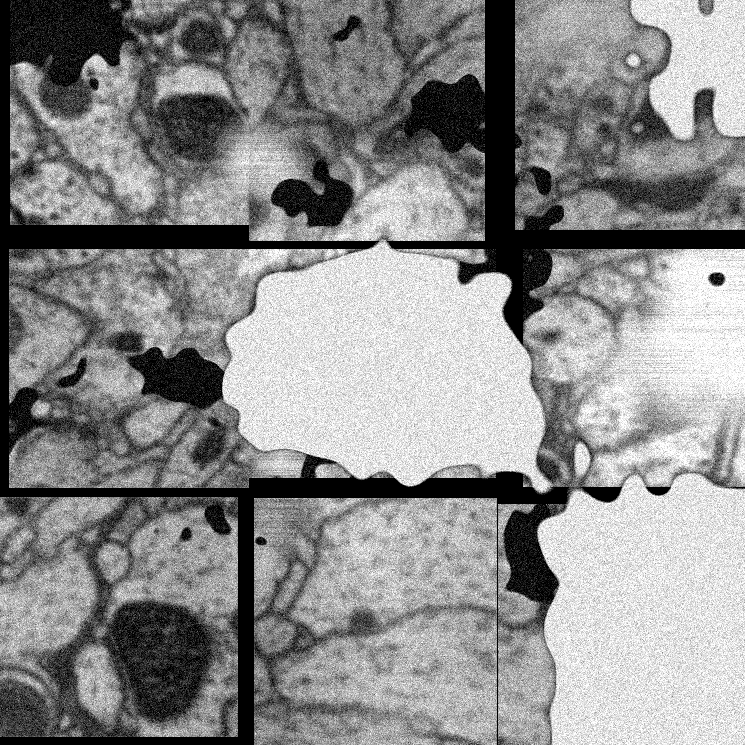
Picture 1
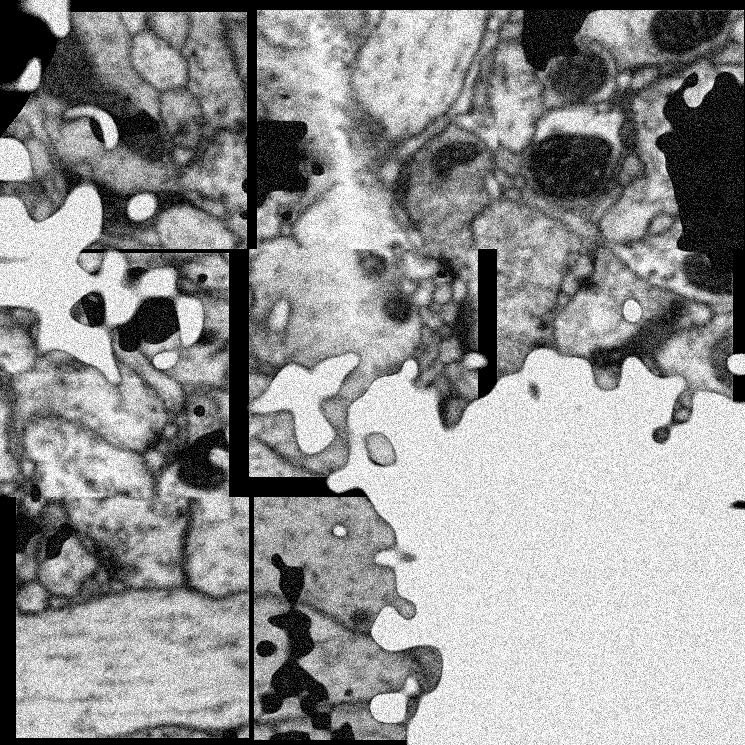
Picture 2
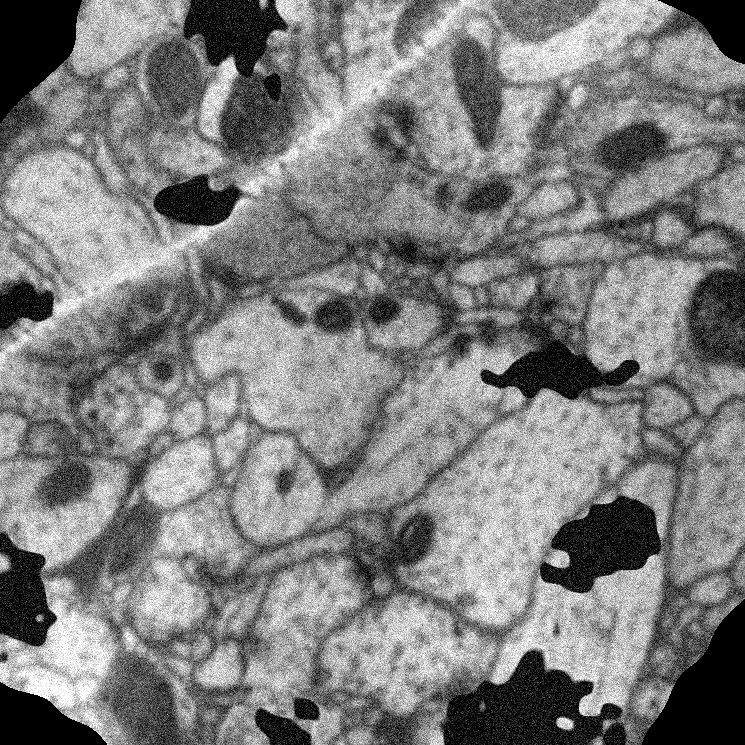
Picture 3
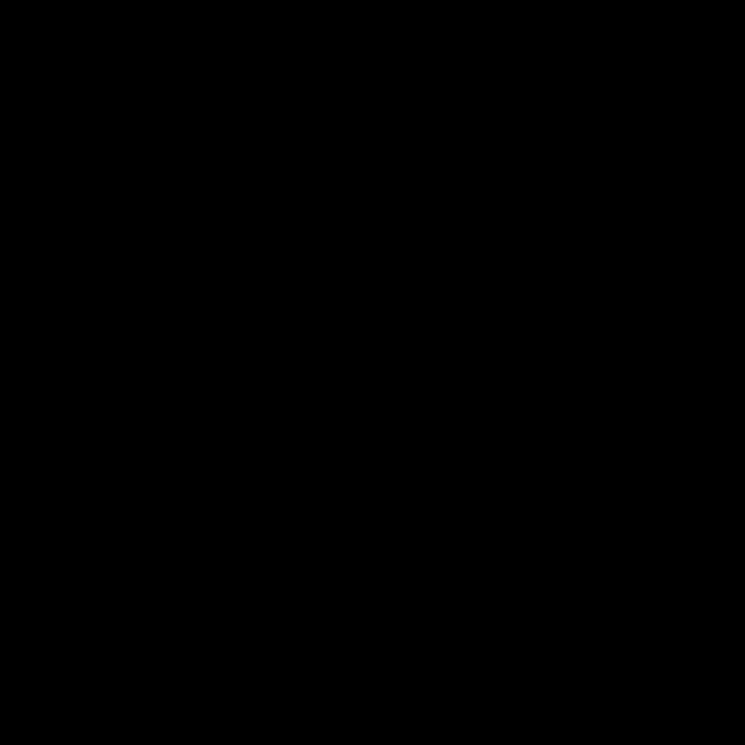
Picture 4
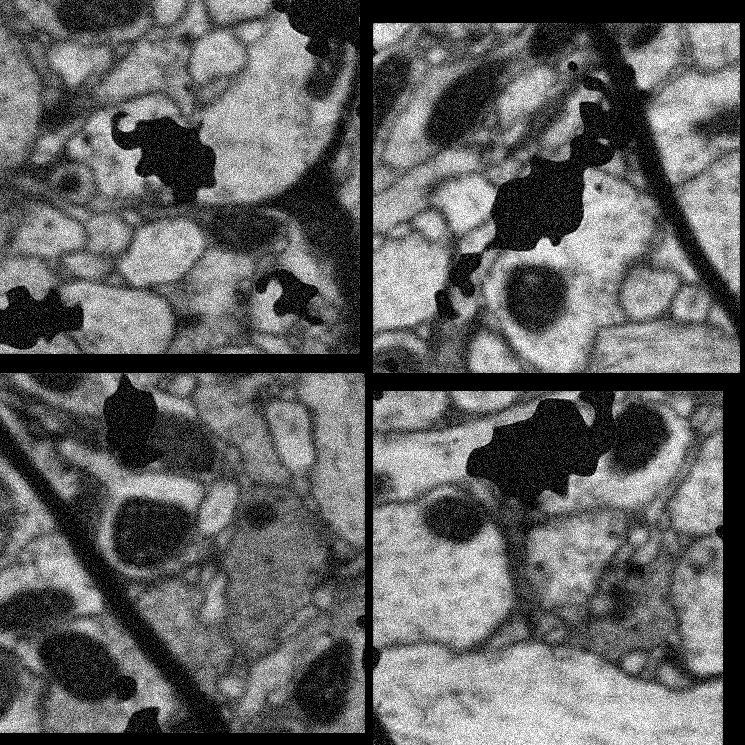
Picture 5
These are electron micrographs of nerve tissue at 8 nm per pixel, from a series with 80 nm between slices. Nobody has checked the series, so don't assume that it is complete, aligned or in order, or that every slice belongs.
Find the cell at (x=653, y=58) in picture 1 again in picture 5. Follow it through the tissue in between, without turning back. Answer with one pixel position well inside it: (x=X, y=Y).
(x=217, y=55)

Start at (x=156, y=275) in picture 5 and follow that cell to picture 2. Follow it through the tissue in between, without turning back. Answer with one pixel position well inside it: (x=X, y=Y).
(x=200, y=241)

